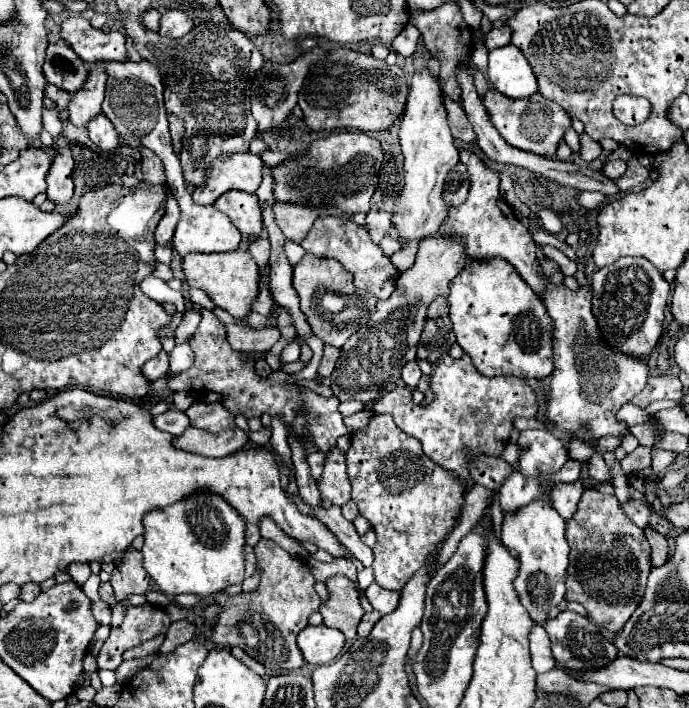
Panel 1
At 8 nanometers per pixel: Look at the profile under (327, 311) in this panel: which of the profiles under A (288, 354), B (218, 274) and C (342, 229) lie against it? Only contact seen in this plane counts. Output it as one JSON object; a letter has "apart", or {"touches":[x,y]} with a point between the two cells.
{"A":"apart","B":"apart","C":{"touches":[348,271]}}

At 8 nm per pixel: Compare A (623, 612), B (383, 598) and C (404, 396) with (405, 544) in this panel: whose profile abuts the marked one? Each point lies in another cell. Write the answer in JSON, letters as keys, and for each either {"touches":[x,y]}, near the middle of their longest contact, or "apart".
{"A":"apart","B":{"touches":[386,588]},"C":{"touches":[421,446]}}

